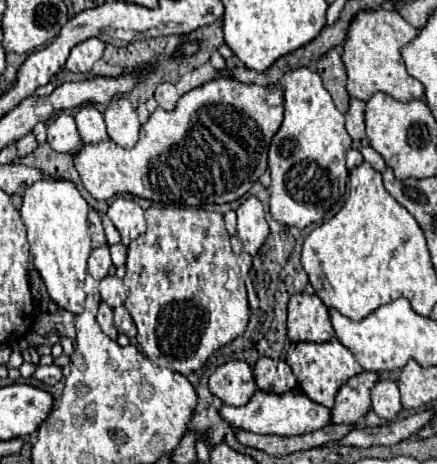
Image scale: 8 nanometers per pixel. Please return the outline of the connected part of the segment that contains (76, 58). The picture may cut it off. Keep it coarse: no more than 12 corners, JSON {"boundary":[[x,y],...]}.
{"boundary":[[89,38],[71,50],[65,66],[87,74],[103,56],[105,42]]}

